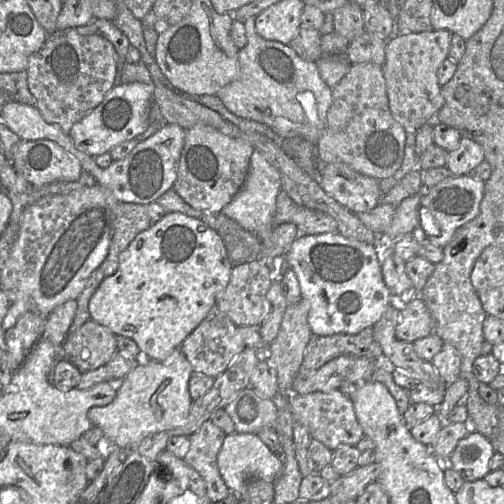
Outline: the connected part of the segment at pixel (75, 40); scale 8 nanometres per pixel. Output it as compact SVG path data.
M67 29L47 35L41 49L28 58L28 87L43 119L69 133L72 126L90 113L114 87L117 53L100 35L80 35Z

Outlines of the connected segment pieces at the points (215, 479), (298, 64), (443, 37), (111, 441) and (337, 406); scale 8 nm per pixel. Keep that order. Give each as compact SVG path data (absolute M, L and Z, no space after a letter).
M206 420L196 432L189 436L189 450L183 458L203 478L206 494L211 503L221 501L231 493L217 465L218 452L225 436L220 428L210 420Z
M249 17L243 22L247 43L238 50L237 77L215 96L234 115L264 124L280 138L301 138L316 146L326 127L327 113L332 104L332 89L320 77L316 63L303 60L289 45L260 37L255 30L255 18Z
M433 29L397 34L387 40L383 67L389 109L406 132L416 133L423 125L435 119L443 98L437 71L448 57L451 36L448 30Z
M180 348L166 361L138 361L135 367L117 384L114 400L106 406L92 407L88 418L99 427L106 444L122 449L134 449L144 439L182 424L188 417L193 400L188 383L192 367Z
M339 389L327 393L292 394L289 397L289 407L294 422L306 427L311 439L321 442L332 451L341 445L356 446L364 436L352 400L343 395Z

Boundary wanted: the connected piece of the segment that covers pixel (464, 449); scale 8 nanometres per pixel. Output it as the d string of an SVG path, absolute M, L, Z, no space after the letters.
M472 430L458 441L447 465L458 472L464 481L482 480L490 472L489 461L494 453L495 450L490 440L481 433Z

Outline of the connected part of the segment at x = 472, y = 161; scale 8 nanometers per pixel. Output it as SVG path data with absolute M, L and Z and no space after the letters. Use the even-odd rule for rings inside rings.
M462 137L459 147L448 152L446 168L452 176L467 176L483 160L482 147L474 140Z

